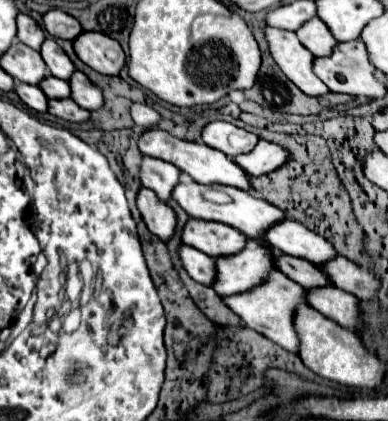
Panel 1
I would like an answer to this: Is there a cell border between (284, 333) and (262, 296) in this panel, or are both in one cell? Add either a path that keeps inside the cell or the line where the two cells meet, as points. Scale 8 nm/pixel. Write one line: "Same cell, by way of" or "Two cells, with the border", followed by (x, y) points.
Same cell, by way of (278, 312)

